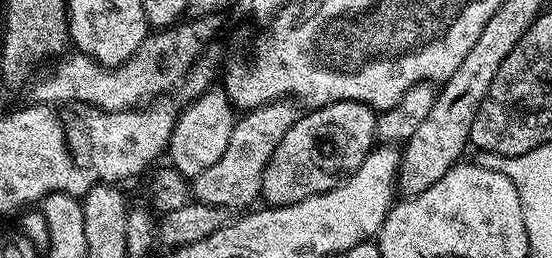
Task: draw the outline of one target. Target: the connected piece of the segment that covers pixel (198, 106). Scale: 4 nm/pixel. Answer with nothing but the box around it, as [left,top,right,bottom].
[167,87,235,178]

